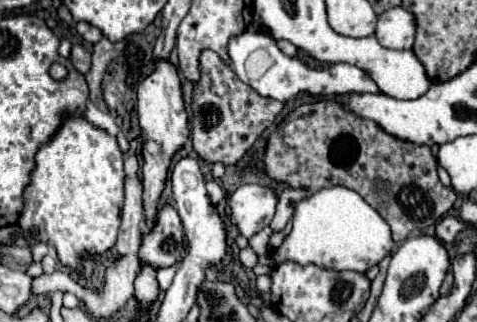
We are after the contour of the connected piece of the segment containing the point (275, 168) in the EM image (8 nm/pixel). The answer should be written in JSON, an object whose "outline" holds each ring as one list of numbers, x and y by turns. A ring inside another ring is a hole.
{"outline":[[332,99,306,103,288,113,268,139,264,165,274,181,294,187,306,187,308,193,316,193,318,189,330,185,346,185,348,189,358,191,364,197,364,201,378,213,382,213,382,217,388,221,396,243,404,241,416,229,426,229,434,225,440,219,440,215,444,215,456,201,454,189,444,187,440,183,436,173,436,159,428,145,402,141,386,133,374,121,356,117,354,113,342,109]]}

